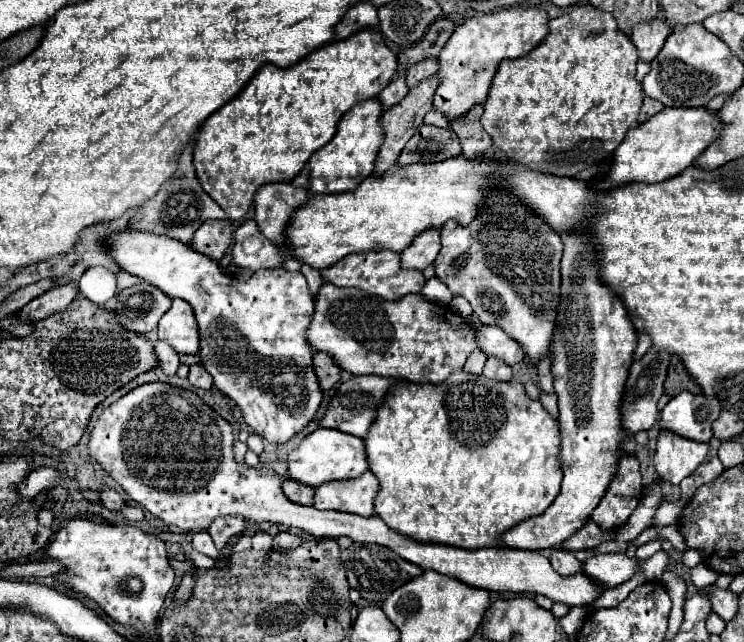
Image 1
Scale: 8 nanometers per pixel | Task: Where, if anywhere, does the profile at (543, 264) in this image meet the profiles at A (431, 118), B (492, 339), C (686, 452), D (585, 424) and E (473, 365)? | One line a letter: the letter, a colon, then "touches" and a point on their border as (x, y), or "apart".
A: apart
B: touches (509, 337)
C: apart
D: touches (560, 297)
E: apart

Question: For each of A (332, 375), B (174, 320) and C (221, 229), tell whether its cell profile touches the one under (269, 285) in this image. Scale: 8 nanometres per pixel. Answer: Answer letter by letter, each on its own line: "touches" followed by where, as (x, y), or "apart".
A: touches (316, 372)
B: touches (193, 317)
C: touches (202, 253)

